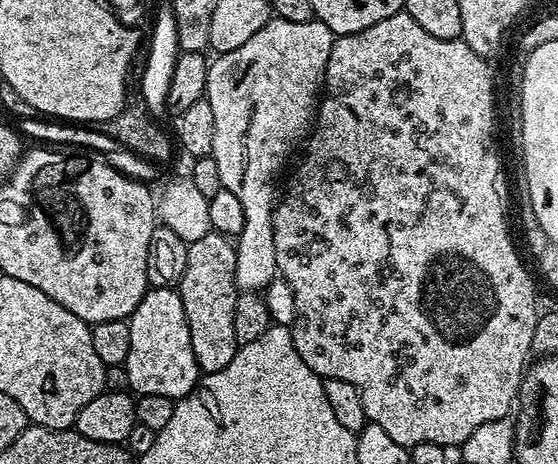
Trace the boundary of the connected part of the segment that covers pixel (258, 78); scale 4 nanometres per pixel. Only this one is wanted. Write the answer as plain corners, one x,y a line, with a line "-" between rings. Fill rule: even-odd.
273,17
246,45
225,55
216,55
208,64
206,98
214,113
214,145
211,159
218,165
223,190
234,193
246,213
242,233
235,236
236,260
234,277
240,291
263,292
263,287
277,278
276,254
274,253
274,225
272,213
278,202
276,174
284,167
284,162
292,155
296,146
305,142
313,126
318,110
318,100
322,95
322,84
326,65
330,61
330,40
332,30
313,17
311,21
286,21

